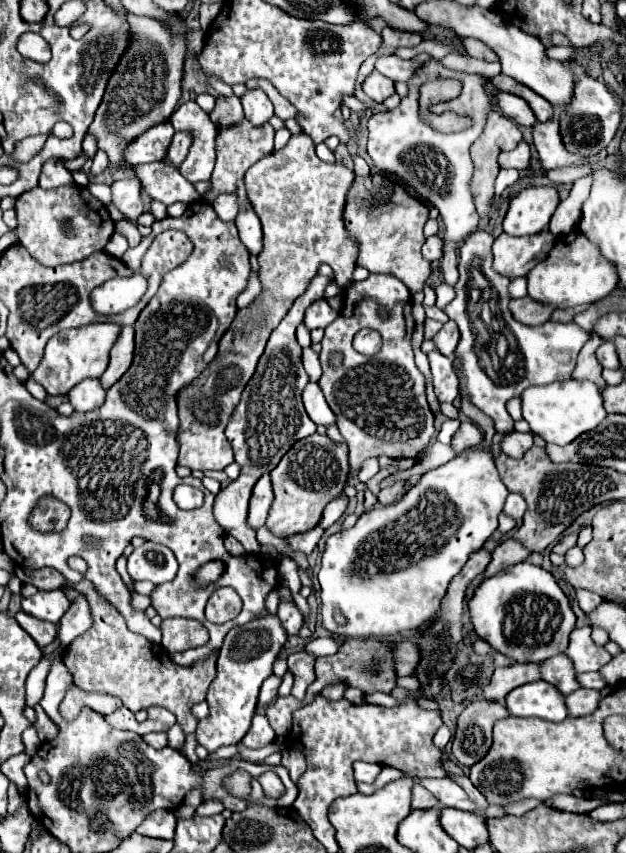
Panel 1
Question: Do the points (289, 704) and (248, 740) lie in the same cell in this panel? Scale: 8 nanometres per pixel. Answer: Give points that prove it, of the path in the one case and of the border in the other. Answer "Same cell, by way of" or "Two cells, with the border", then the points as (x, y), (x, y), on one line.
Two cells, with the border (265, 714), (267, 716), (267, 719), (270, 721), (271, 727), (274, 728), (277, 737)

